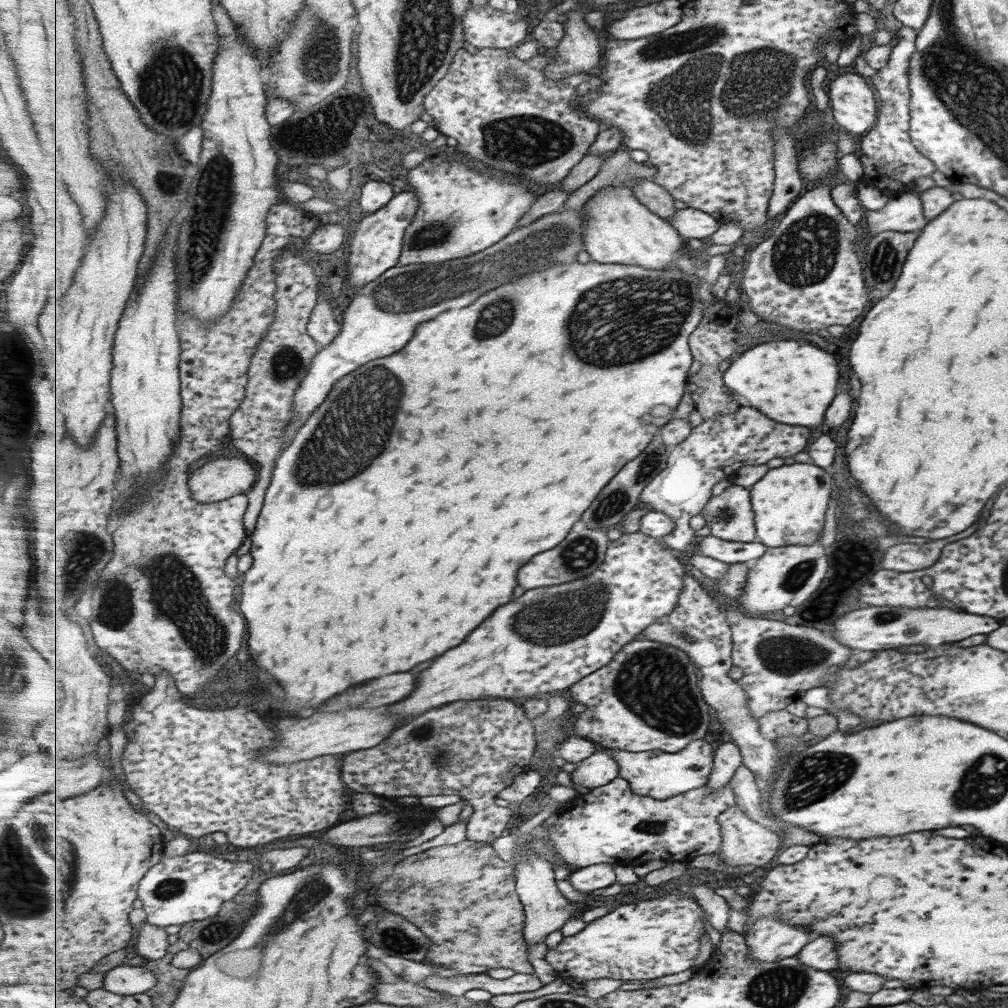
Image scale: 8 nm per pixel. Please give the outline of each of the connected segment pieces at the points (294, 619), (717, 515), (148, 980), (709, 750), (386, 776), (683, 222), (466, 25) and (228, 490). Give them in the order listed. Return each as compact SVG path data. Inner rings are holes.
M592 260L587 264L581 264L581 262L559 266L554 264L551 268L531 271L524 277L513 279L513 282L509 284L490 290L477 298L473 306L467 306L465 310L463 308L447 310L445 314L441 314L441 318L435 317L433 322L425 322L425 326L417 330L417 338L413 338L413 342L409 342L405 350L389 358L368 362L337 382L324 404L315 411L315 414L308 417L298 432L292 435L287 448L277 459L272 481L266 492L265 506L259 515L255 532L249 537L251 542L249 552L255 556L255 564L249 572L244 573L245 582L240 586L243 590L240 594L241 604L243 604L241 610L245 618L249 618L251 656L257 660L259 666L269 670L279 680L279 684L287 692L287 700L291 698L299 700L297 706L301 708L291 708L291 710L303 710L313 706L319 708L329 698L337 700L337 694L365 680L373 680L383 674L407 672L421 662L433 660L445 654L447 650L459 646L499 606L509 604L513 600L511 594L515 592L519 584L517 570L525 566L525 562L529 562L535 554L541 554L559 546L567 538L571 528L591 508L593 500L601 494L601 490L617 476L617 472L627 462L639 457L654 437L660 434L662 428L675 418L675 410L687 392L691 366L694 365L690 337L703 318L703 310L709 298L706 286L702 275L687 274L675 264L669 266L669 270L600 264ZM599 318L619 318L625 322L599 322ZM491 400L495 400L495 412L487 408Z
M731 484L708 503L702 515L711 535L731 542L758 540L750 488Z
M129 963L117 965L104 974L103 988L121 996L143 994L157 986L155 972L145 968L145 963L131 966Z
M705 740L691 742L685 750L671 754L661 750L651 752L628 752L617 748L601 748L613 755L619 763L619 777L629 780L633 791L639 795L649 795L657 800L665 800L707 786L714 767L713 746Z
M503 698L455 702L427 712L393 732L389 742L369 750L349 753L343 760L343 778L356 793L391 799L435 795L459 795L473 805L467 838L495 842L507 834L514 811L496 806L495 798L527 772L533 758L535 728L521 703Z
M685 207L677 209L672 218L672 225L685 239L703 239L713 236L723 223L703 210Z
M473 4L463 16L463 32L476 49L511 49L529 37L529 26L514 12Z
M220 458L205 463L189 477L197 502L220 503L250 491L259 477L257 465L245 458Z

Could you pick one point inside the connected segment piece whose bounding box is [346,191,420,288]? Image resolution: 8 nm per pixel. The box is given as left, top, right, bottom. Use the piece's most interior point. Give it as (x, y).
(378, 244)

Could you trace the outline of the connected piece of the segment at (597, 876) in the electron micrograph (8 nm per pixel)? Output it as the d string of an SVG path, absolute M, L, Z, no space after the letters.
M599 863L578 870L573 869L567 878L570 884L581 893L593 892L617 883L617 874L611 863Z

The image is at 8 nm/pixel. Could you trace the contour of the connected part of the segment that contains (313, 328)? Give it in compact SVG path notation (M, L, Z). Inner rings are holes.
M319 293L317 307L313 311L308 324L309 334L319 343L320 348L330 346L330 344L339 336L342 331L342 324L335 320L333 316L334 304L329 304L325 294Z

